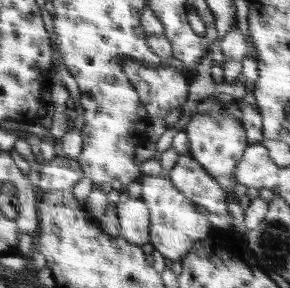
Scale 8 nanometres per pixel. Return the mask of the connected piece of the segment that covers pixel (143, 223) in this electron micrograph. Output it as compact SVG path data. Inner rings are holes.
M129 199L127 202L117 203L117 218L119 234L127 238L131 244L149 246L150 214L146 204L139 199Z

